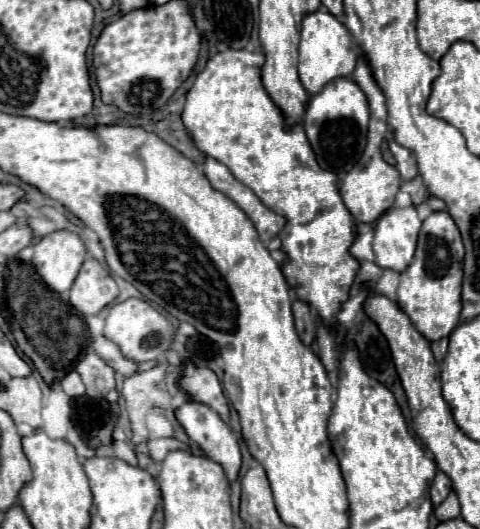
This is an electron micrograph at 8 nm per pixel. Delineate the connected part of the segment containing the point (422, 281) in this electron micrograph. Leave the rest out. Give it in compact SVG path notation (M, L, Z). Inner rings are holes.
M447 211L431 213L421 227L415 259L399 277L397 303L409 315L417 331L429 339L439 341L459 325L461 313L461 281L463 281L463 241L461 233Z

